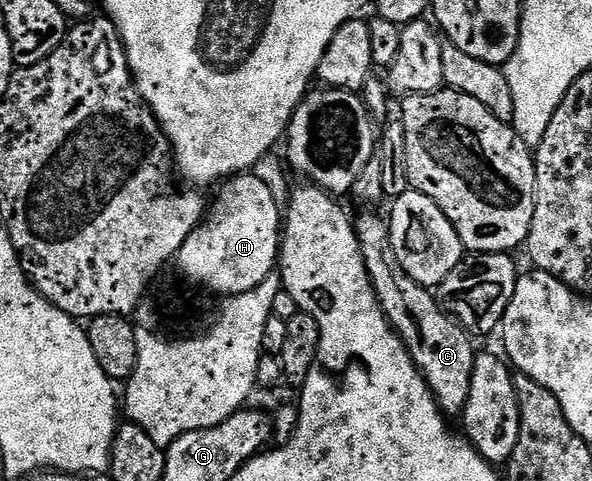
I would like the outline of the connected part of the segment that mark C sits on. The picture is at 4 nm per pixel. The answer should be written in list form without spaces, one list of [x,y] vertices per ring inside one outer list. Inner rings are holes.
[[[364,210],[358,216],[355,215],[354,223],[358,242],[361,244],[362,259],[381,310],[393,329],[401,335],[443,411],[452,416],[454,413],[461,413],[469,398],[476,357],[471,335],[446,314],[439,306],[437,297],[427,287],[413,282],[399,284],[395,263],[382,257],[382,254],[393,251],[390,221],[384,214]]]

